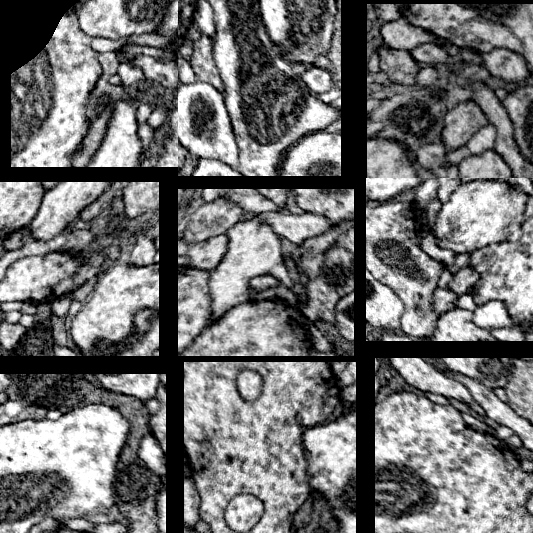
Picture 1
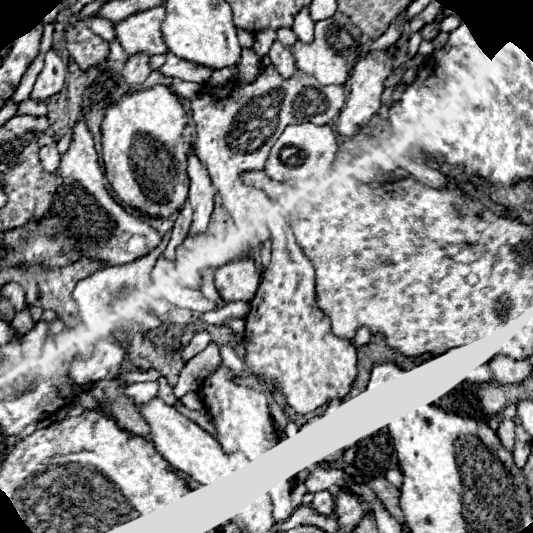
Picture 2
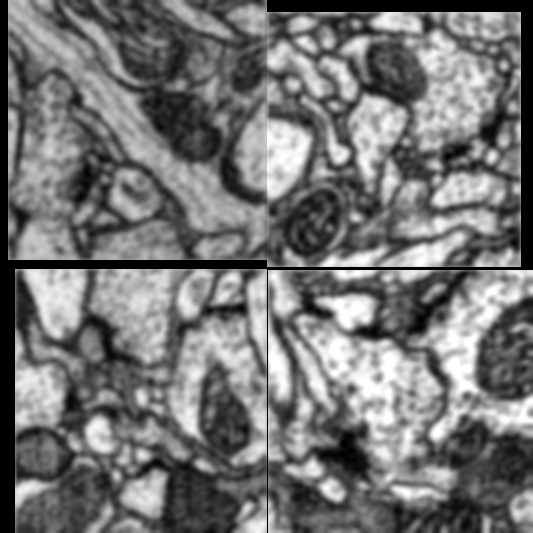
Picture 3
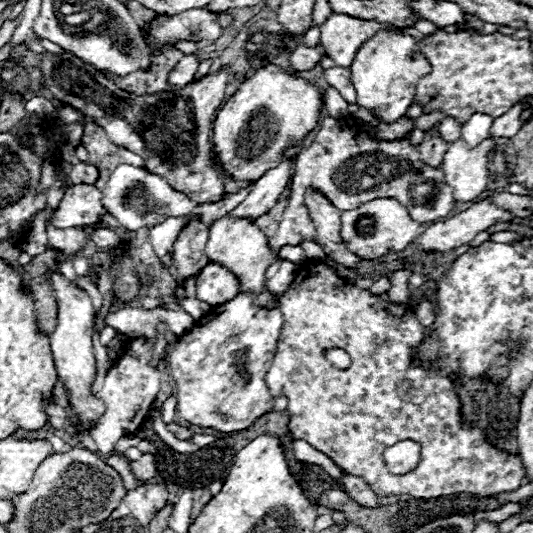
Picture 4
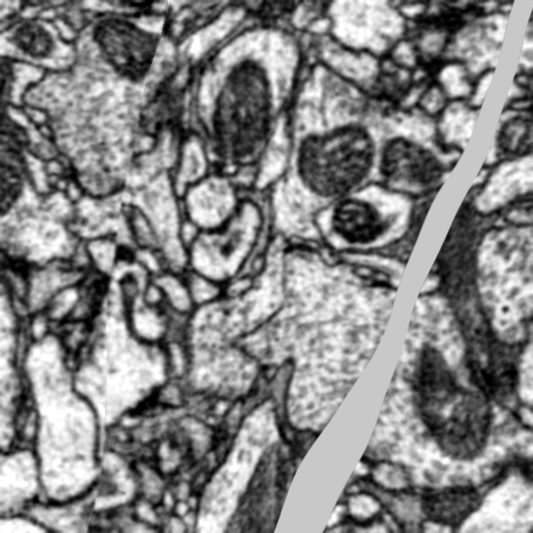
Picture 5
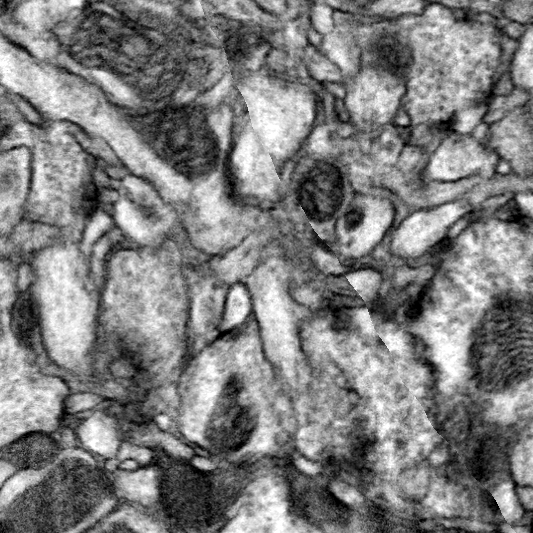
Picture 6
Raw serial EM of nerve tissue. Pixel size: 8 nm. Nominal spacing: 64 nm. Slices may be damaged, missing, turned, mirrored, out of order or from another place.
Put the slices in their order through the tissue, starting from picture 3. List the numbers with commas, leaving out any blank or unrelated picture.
3, 6, 1, 4, 2, 5

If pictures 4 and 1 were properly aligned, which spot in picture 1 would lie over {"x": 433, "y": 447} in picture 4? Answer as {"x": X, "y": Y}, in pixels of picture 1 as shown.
{"x": 266, "y": 520}

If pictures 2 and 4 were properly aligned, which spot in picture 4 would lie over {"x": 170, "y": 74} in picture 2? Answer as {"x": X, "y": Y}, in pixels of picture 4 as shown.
{"x": 331, "y": 77}

